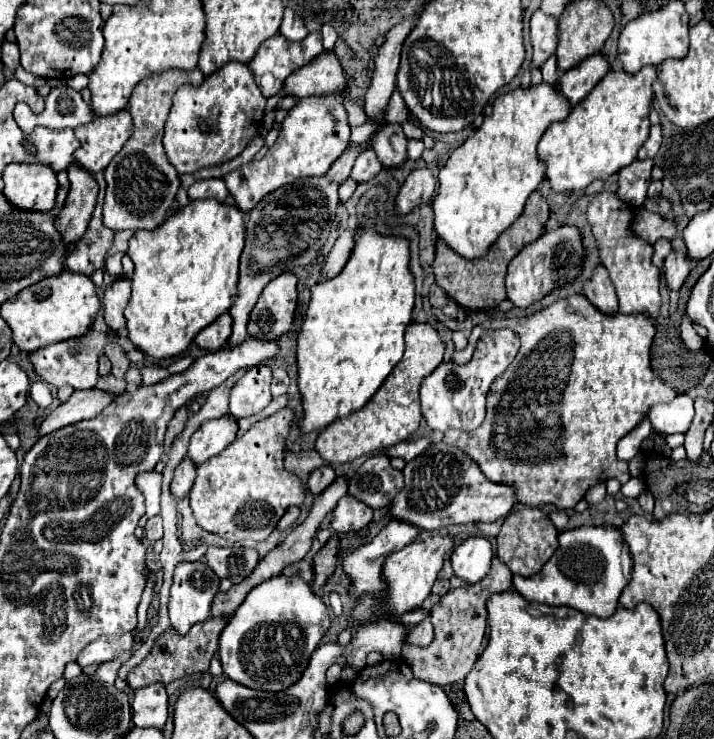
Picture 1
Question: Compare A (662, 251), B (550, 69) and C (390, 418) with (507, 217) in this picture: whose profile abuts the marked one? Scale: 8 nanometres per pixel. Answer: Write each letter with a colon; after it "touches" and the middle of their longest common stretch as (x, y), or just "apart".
A: apart
B: touches (548, 83)
C: apart

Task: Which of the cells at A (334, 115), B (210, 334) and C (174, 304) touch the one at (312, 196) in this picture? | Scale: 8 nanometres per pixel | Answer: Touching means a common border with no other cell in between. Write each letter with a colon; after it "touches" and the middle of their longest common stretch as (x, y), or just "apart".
A: touches (295, 180)
B: touches (231, 327)
C: touches (239, 264)

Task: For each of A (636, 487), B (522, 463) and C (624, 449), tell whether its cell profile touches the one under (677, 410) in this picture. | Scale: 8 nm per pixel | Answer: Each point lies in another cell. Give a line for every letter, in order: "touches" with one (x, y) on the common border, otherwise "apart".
A: apart
B: touches (661, 402)
C: touches (650, 422)

